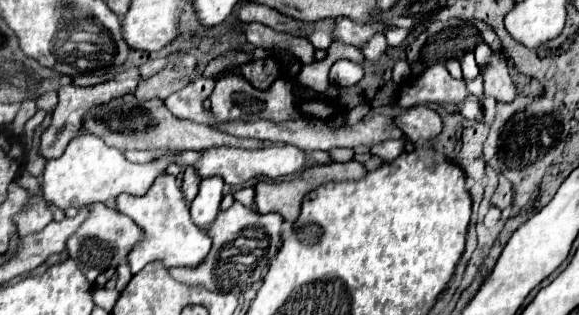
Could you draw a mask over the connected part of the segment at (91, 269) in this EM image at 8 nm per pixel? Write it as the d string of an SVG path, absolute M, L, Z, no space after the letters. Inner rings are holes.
M93 203L93 213L89 215L89 221L85 221L85 225L81 225L81 229L77 229L77 233L73 233L73 237L69 237L67 251L69 251L69 257L81 269L81 273L91 283L95 283L97 275L105 273L107 269L117 269L121 263L125 263L131 249L141 239L143 239L143 233L139 229L139 225L135 225L133 219L129 219L127 215L123 215L115 209L105 209L103 203Z

